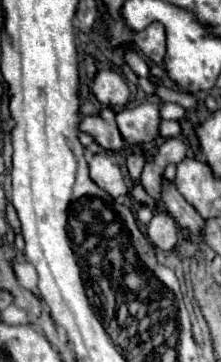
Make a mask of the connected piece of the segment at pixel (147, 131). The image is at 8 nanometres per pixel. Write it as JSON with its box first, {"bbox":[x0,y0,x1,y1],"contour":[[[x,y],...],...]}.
{"bbox":[116,101,160,145],"contour":[[[148,101],[134,109],[124,109],[116,113],[118,129],[130,145],[146,145],[150,141],[156,141],[160,137],[160,121],[160,105]]]}

